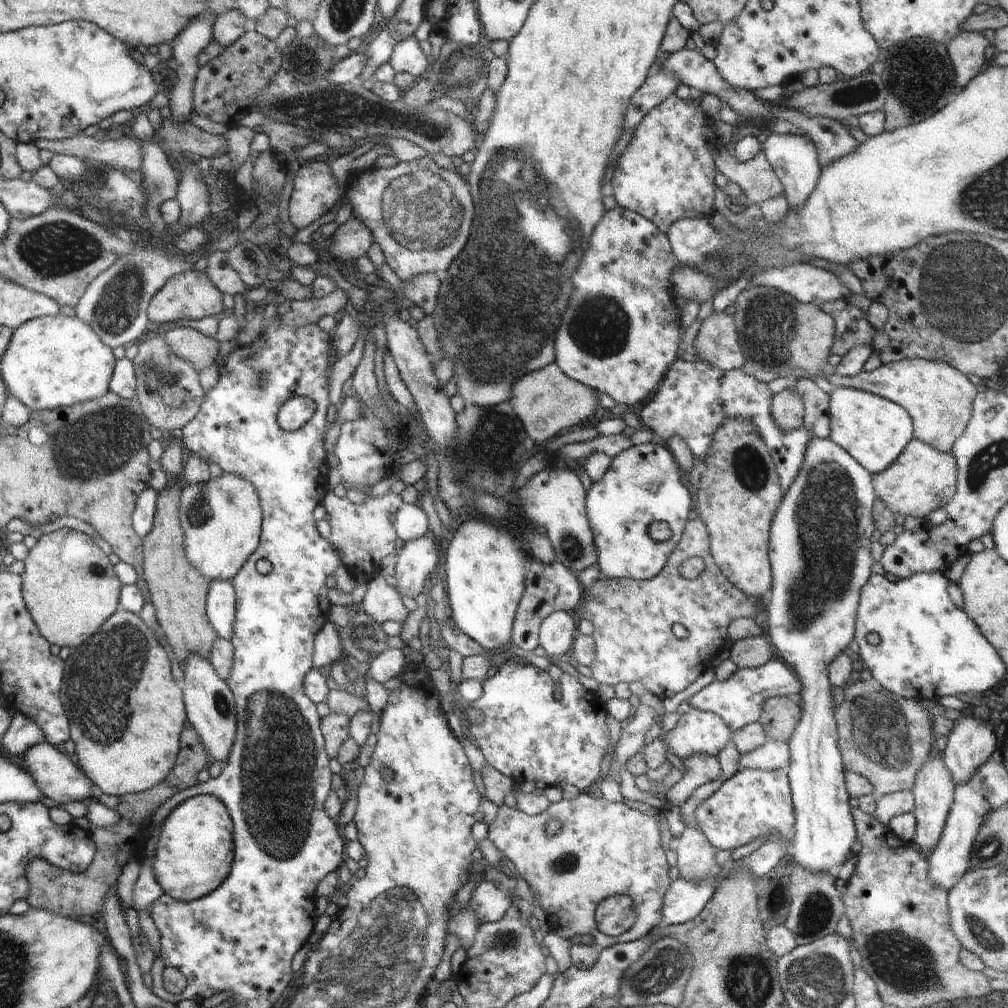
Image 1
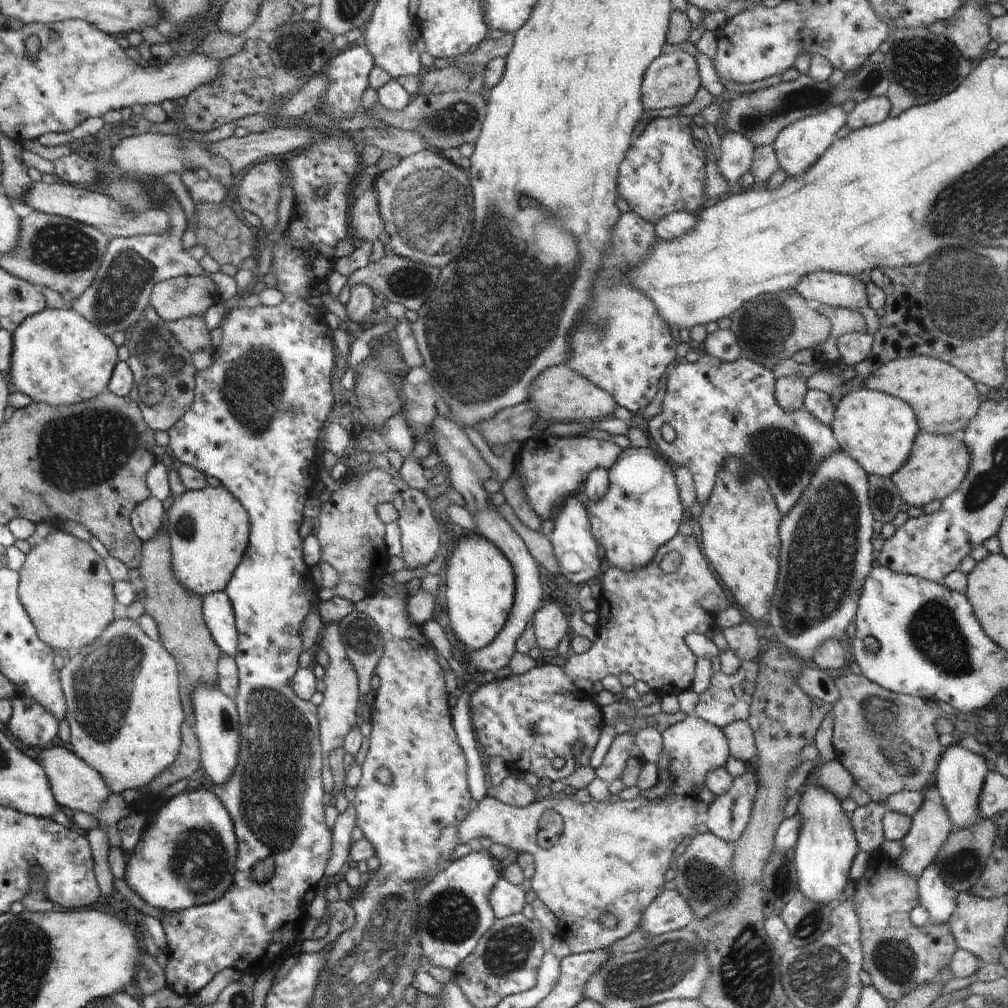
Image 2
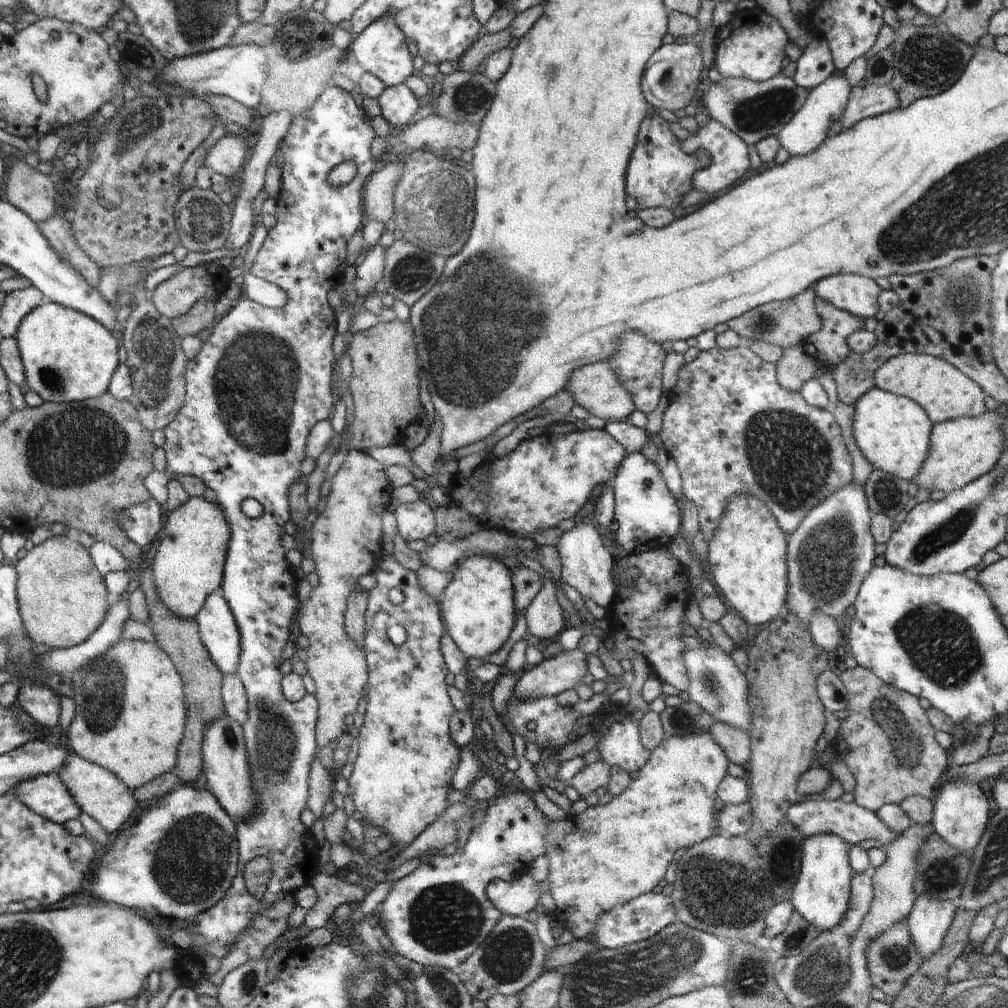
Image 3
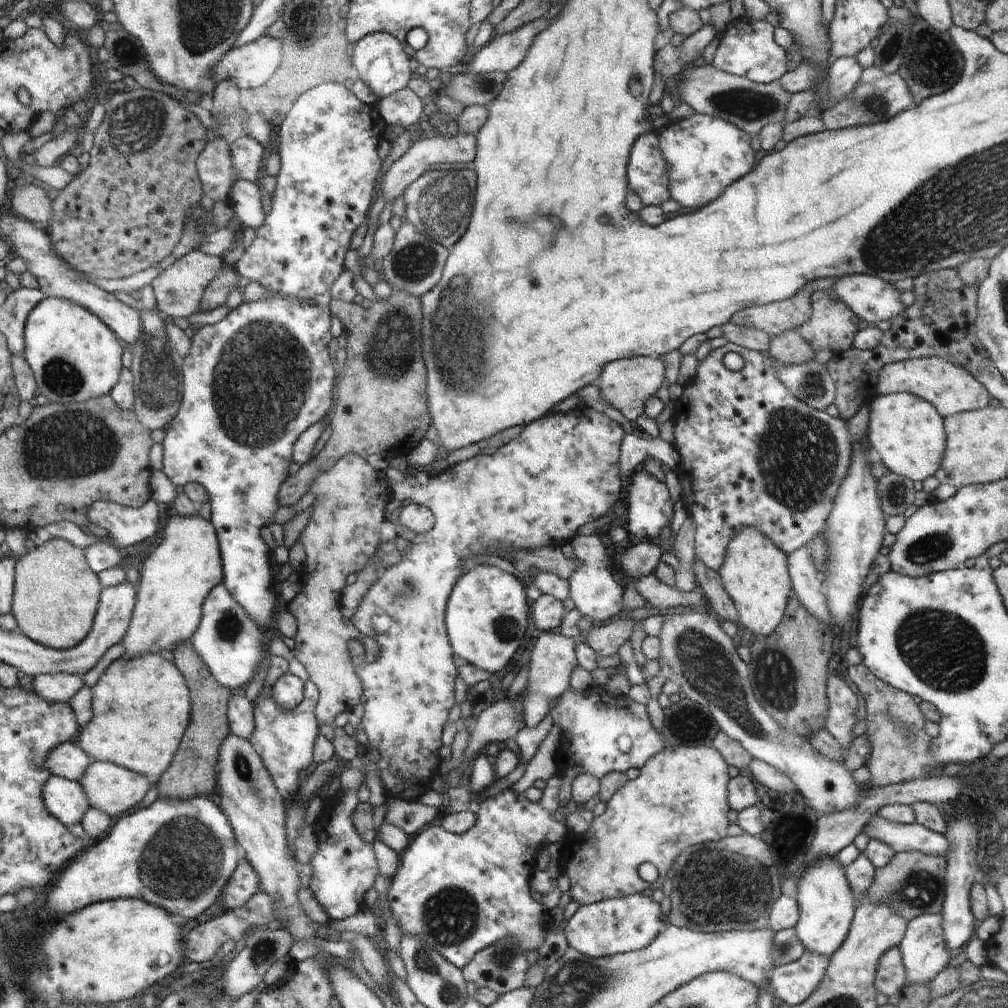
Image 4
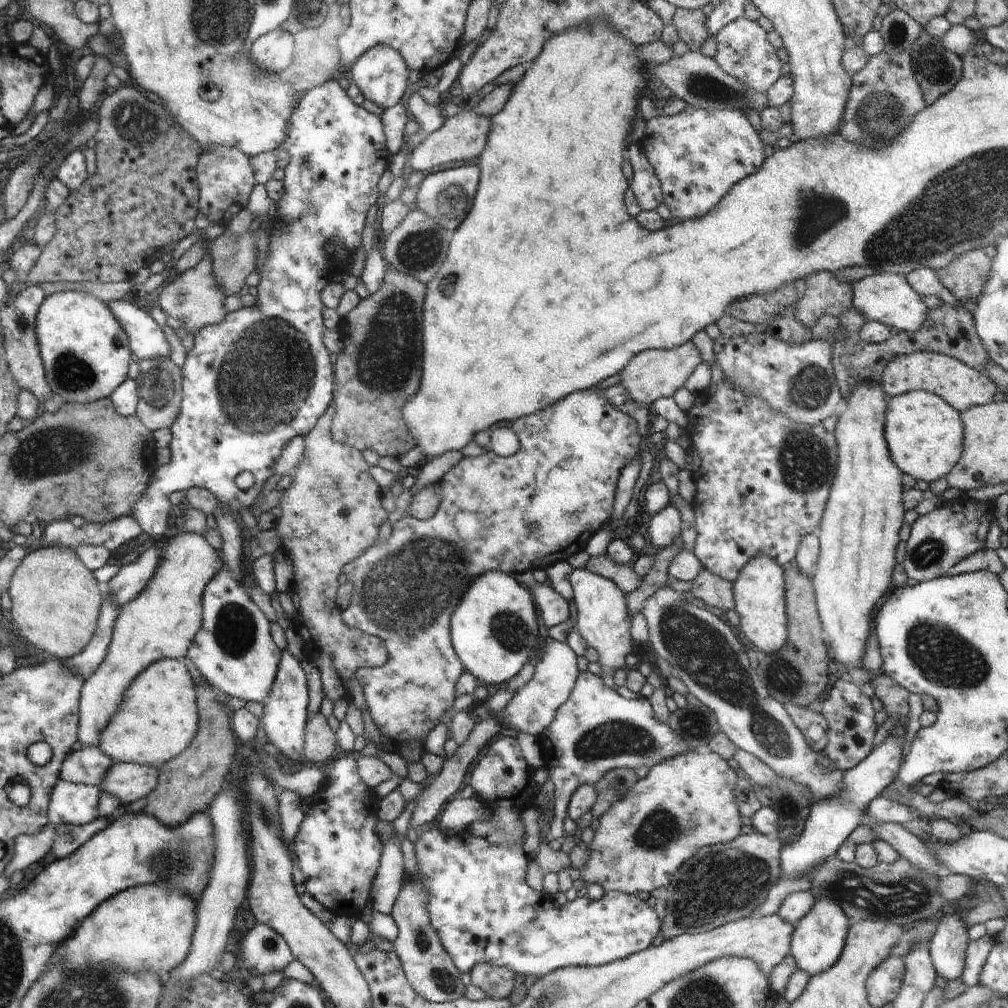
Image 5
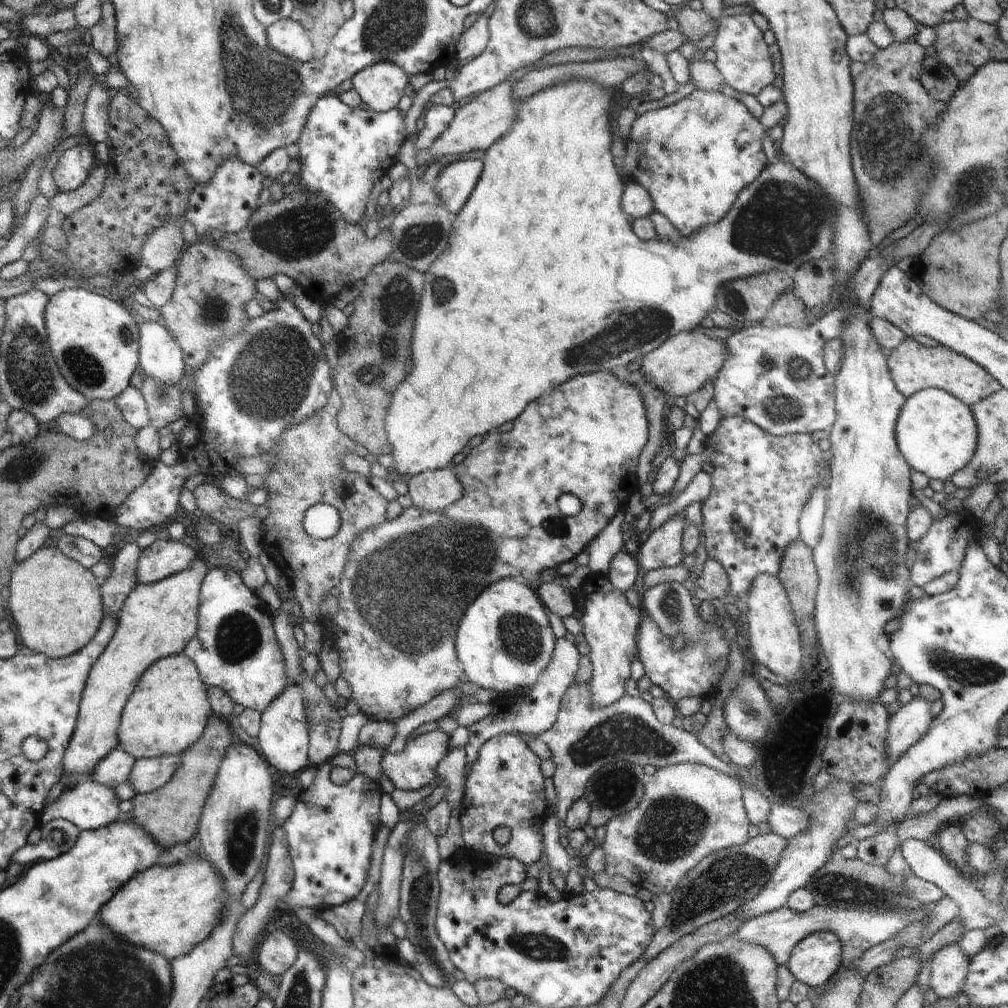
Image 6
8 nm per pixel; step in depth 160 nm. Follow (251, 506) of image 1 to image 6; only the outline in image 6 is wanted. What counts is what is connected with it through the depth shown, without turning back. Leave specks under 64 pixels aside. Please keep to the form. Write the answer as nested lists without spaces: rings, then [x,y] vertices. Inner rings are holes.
[[[196,559],[189,569],[152,584],[138,583],[126,597],[117,614],[116,638],[112,646],[104,649],[104,658],[96,662],[92,678],[87,678],[88,690],[83,690],[84,706],[80,706],[80,730],[68,745],[68,766],[63,766],[64,779],[74,786],[91,778],[94,766],[102,757],[108,756],[119,742],[119,726],[122,724],[123,708],[142,674],[156,661],[182,654],[184,647],[196,636],[199,596],[203,578],[211,559]]]

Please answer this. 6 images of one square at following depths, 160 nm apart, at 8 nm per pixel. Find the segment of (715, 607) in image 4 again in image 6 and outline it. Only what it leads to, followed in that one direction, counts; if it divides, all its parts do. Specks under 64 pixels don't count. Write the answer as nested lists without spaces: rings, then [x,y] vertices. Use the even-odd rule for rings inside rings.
[[[708,558],[704,563],[702,574],[694,580],[694,597],[697,603],[702,600],[725,600],[729,594],[729,578],[722,565],[714,559]]]

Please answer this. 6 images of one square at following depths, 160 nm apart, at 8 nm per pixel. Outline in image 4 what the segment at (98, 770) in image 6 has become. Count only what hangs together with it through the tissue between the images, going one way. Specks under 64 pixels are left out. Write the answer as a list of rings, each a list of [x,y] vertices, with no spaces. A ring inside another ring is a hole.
[[[64,741],[47,754],[45,766],[49,769],[50,776],[79,782],[92,761],[77,743]]]

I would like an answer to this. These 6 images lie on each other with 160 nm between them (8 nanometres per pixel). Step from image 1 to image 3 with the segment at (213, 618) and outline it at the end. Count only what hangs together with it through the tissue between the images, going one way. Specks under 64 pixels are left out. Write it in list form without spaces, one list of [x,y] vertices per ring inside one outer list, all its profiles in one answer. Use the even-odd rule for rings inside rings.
[[[216,589],[216,594],[208,598],[208,606],[200,609],[200,618],[195,619],[212,660],[220,670],[234,674],[242,652],[242,635],[222,589]]]

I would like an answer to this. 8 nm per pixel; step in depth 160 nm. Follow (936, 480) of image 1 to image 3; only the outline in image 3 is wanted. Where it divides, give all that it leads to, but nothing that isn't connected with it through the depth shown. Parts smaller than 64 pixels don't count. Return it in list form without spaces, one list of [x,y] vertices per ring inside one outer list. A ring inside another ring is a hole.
[[[987,410],[979,417],[960,417],[936,423],[930,431],[926,460],[910,482],[914,481],[918,489],[926,488],[931,493],[949,493],[986,474],[997,463],[1005,445],[1003,432],[999,429],[1003,418],[1002,411]]]

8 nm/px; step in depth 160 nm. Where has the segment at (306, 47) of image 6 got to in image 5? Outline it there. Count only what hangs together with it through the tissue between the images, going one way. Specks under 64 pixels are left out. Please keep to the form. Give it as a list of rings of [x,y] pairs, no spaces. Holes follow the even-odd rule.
[[[278,27],[257,38],[250,47],[249,56],[253,56],[253,63],[261,71],[278,75],[290,66],[294,47],[293,36]]]

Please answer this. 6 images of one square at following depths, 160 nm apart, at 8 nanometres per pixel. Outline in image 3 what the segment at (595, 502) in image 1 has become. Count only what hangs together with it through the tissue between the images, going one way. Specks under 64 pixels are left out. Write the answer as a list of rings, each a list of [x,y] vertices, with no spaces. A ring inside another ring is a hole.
[[[640,451],[628,453],[628,456],[619,466],[612,483],[614,490],[615,511],[613,521],[618,523],[618,530],[614,532],[614,539],[621,555],[643,553],[654,549],[666,549],[680,530],[680,510],[672,496],[672,492],[666,488],[664,478],[648,457]]]

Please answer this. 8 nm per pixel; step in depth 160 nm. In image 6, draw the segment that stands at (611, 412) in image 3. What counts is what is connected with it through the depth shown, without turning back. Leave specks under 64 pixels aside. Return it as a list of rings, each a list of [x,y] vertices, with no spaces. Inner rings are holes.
[[[684,332],[667,338],[658,348],[651,350],[644,356],[640,368],[644,376],[670,400],[677,396],[688,398],[709,380],[716,378],[726,353],[725,340],[713,339],[701,332]]]

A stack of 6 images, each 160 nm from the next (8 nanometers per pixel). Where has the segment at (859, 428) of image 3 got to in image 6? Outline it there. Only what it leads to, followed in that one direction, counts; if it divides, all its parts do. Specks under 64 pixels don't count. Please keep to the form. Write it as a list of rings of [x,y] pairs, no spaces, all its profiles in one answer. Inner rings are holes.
[[[930,387],[905,400],[896,421],[895,437],[898,450],[912,471],[945,481],[969,464],[977,445],[976,421],[969,405],[946,391]]]

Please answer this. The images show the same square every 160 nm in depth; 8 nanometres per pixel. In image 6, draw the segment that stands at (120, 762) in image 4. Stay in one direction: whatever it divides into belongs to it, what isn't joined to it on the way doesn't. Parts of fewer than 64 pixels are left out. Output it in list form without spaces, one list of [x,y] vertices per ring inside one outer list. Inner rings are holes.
[[[184,654],[156,661],[140,677],[140,690],[132,695],[128,710],[123,710],[119,726],[120,748],[135,759],[158,756],[179,756],[192,748],[203,736],[210,718],[210,704],[206,700],[205,684],[200,682],[198,667]]]

